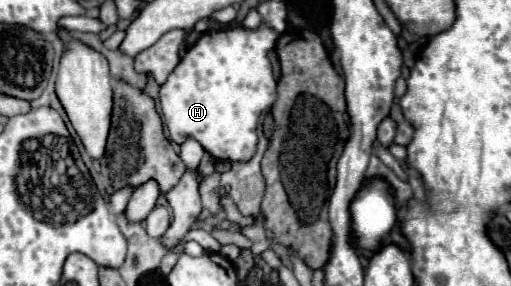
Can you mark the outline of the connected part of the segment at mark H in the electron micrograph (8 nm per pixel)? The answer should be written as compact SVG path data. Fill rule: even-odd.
M264 23L256 31L244 27L224 27L202 33L198 41L186 49L178 67L160 87L162 121L168 127L170 141L182 145L186 139L194 139L218 161L250 161L258 145L258 117L276 101L276 79L272 75L272 65L266 55L268 49L276 45L276 39L278 33L268 29Z

